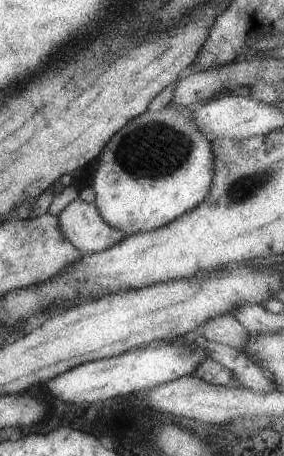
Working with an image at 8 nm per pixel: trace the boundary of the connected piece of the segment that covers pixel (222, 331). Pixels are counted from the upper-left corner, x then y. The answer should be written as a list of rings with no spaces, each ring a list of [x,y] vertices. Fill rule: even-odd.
[[[225,312],[209,318],[201,324],[203,335],[211,341],[241,350],[251,335],[248,328],[242,326],[231,312]]]

